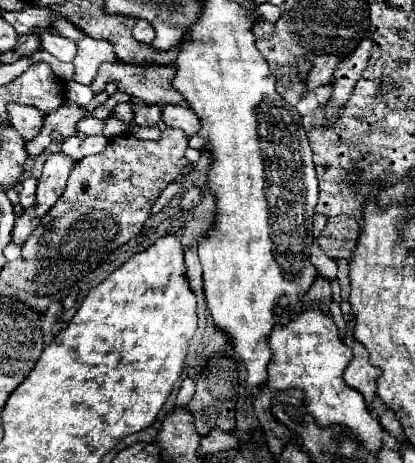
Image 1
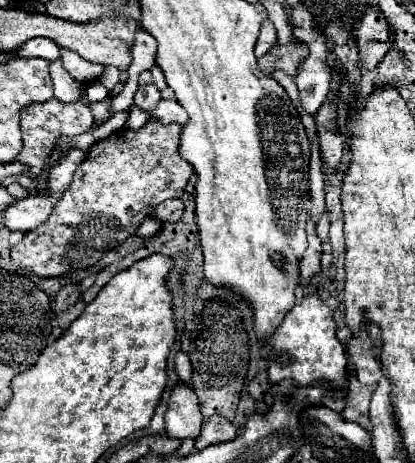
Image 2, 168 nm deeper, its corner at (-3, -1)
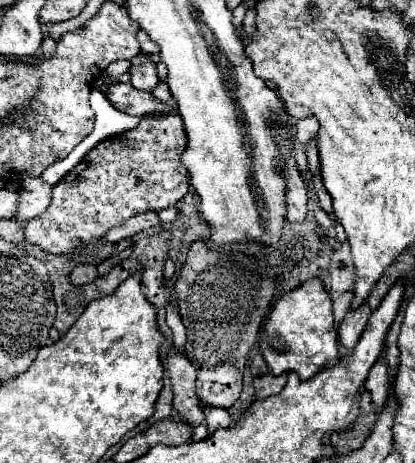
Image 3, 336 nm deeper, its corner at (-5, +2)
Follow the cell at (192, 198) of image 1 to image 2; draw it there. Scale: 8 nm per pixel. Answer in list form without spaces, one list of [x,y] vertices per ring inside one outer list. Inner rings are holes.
[[[170,198],[170,200],[164,200],[162,204],[158,204],[150,216],[156,216],[160,218],[162,222],[176,222],[184,212],[184,204],[180,198]]]

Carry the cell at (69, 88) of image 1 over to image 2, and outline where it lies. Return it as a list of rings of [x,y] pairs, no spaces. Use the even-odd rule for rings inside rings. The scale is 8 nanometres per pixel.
[[[96,80],[96,82],[88,82],[86,94],[88,94],[88,100],[90,102],[100,102],[100,100],[104,100],[108,96],[108,90]]]

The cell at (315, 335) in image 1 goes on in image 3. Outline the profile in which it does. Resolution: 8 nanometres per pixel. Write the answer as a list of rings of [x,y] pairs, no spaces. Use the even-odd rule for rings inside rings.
[[[308,277],[294,291],[282,295],[270,307],[260,335],[260,351],[270,367],[270,373],[280,375],[296,371],[302,381],[316,375],[334,359],[340,359],[338,335],[334,329],[332,315],[332,299],[318,277]]]

